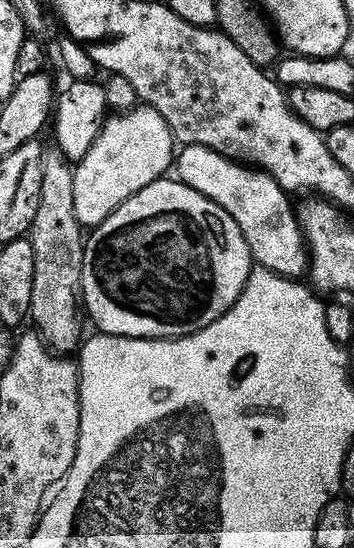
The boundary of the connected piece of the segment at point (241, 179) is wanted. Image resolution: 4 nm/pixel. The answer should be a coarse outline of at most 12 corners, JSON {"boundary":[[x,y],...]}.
{"boundary":[[201,144],[175,153],[183,184],[238,222],[253,261],[305,275],[289,193]]}

